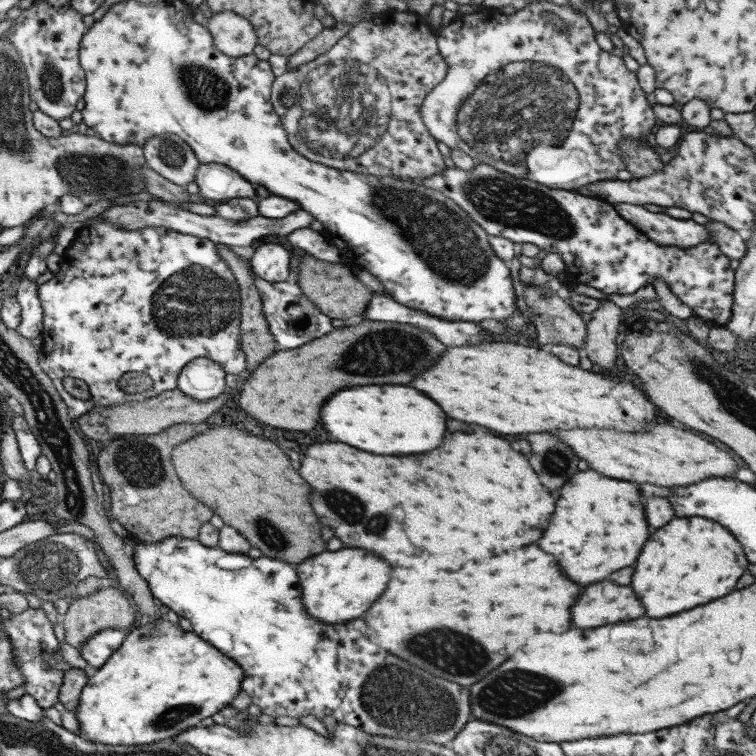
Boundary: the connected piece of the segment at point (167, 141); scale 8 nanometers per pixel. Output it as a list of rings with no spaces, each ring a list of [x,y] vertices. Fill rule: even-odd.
[[[178,134],[152,136],[143,146],[146,165],[160,176],[185,187],[201,165],[192,148]]]

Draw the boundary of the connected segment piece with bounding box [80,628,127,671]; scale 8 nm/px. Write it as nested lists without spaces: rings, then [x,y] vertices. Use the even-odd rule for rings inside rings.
[[[106,628],[96,632],[92,638],[82,642],[81,656],[88,662],[90,671],[98,670],[114,651],[120,648],[127,631],[118,628]]]

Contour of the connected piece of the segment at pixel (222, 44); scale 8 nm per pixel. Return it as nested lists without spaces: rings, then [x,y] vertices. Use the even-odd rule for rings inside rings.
[[[232,11],[208,13],[208,31],[212,33],[215,48],[230,59],[253,54],[257,36],[251,22]]]

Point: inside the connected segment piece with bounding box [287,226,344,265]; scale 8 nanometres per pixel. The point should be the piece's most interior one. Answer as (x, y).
(306, 240)

